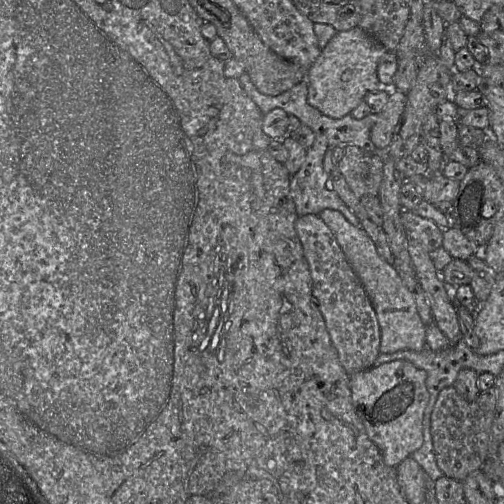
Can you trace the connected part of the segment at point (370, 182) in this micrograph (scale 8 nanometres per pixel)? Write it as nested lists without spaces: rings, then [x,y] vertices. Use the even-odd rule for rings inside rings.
[[[348,145],[338,168],[358,198],[365,195],[379,197],[384,169],[382,158],[354,145]]]

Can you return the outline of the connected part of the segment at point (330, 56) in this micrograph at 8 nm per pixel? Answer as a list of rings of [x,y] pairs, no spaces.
[[[360,27],[338,31],[321,50],[319,56],[306,72],[308,82],[308,103],[322,114],[339,119],[351,112],[359,105],[367,93],[383,88],[377,76],[377,66],[387,50]]]

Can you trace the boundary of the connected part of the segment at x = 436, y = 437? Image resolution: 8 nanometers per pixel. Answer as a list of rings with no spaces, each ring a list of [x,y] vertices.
[[[454,386],[444,388],[431,414],[431,435],[436,462],[444,476],[464,481],[483,467],[487,457],[492,426],[497,407],[498,389],[481,391],[473,401],[467,401]]]

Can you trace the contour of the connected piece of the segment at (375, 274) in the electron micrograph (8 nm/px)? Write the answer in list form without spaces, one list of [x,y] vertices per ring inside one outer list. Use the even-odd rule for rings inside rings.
[[[325,209],[318,215],[334,233],[348,263],[360,279],[372,303],[381,331],[380,352],[425,349],[426,325],[421,320],[413,294],[405,286],[396,269],[380,256],[368,234],[361,227],[351,224],[341,212]]]

